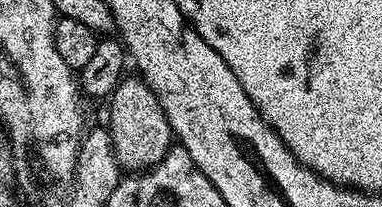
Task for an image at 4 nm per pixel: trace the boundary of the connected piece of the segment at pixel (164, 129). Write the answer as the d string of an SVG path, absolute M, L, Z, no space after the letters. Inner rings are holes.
M124 77L109 99L111 105L111 139L120 167L127 172L142 172L157 165L173 145L171 125L157 96L142 77Z

